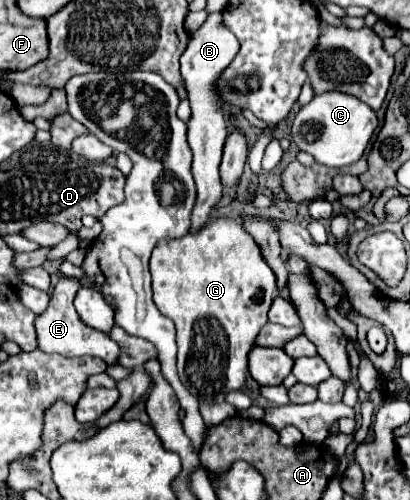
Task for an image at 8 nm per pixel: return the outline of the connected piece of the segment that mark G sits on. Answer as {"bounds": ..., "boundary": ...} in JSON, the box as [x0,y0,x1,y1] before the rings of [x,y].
{"bounds":[150,219,278,403],"boundary":[[[212,219],[198,235],[184,235],[184,237],[174,239],[174,241],[160,241],[158,247],[152,251],[152,257],[150,257],[150,273],[152,273],[154,303],[160,309],[160,313],[170,317],[174,321],[174,325],[176,325],[176,343],[178,343],[178,363],[176,363],[176,367],[178,367],[180,381],[184,383],[184,387],[188,387],[188,391],[198,401],[224,403],[224,399],[226,399],[226,395],[230,391],[238,391],[238,389],[244,387],[246,373],[248,373],[248,353],[254,347],[254,341],[256,341],[260,329],[268,323],[268,309],[270,309],[274,297],[278,295],[276,277],[270,271],[270,267],[264,263],[264,259],[260,255],[260,249],[256,247],[256,241],[242,231],[242,225],[238,221],[234,221],[234,219]]]}

